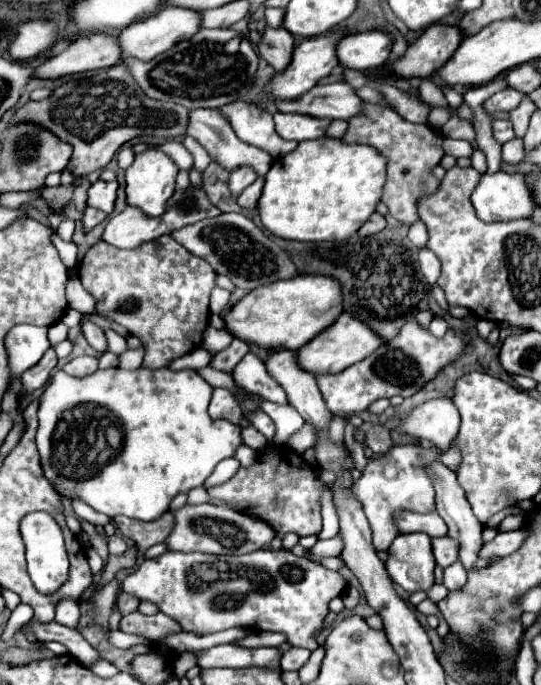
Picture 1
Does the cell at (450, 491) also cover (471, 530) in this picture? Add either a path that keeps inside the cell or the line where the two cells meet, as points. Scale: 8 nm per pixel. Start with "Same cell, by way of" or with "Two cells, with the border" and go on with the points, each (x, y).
Same cell, by way of (457, 512)

